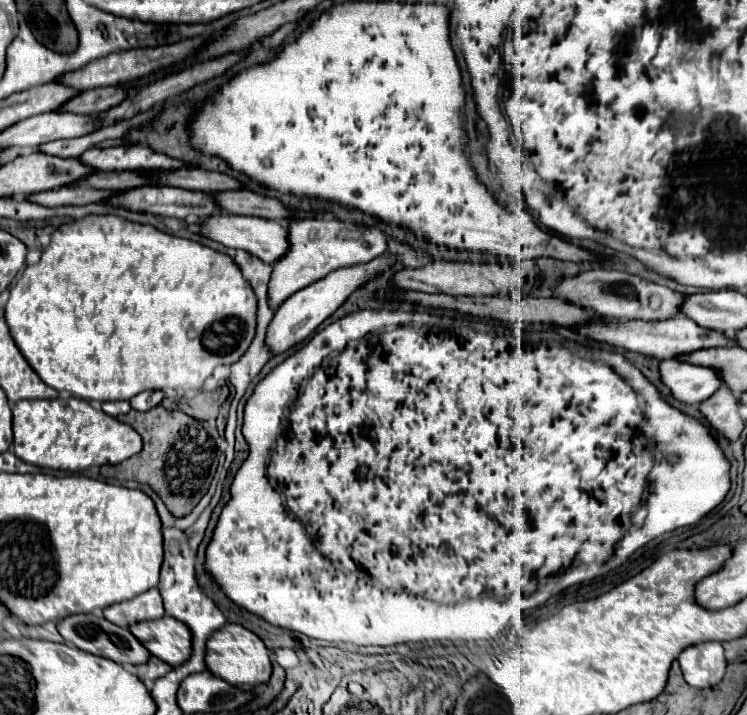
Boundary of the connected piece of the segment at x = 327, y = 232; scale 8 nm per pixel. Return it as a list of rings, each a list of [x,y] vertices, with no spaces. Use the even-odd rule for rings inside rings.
[[[304,219],[292,223],[288,231],[292,237],[292,253],[288,253],[284,261],[276,261],[272,279],[268,283],[270,285],[268,297],[272,301],[272,307],[278,307],[292,293],[326,277],[330,271],[356,265],[356,263],[368,263],[388,249],[384,231],[376,227],[362,227],[360,223],[348,223],[340,219]]]

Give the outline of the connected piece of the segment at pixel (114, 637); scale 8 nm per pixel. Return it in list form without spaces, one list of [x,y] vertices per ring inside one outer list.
[[[94,613],[66,617],[62,623],[58,623],[58,631],[74,647],[88,651],[92,655],[102,655],[106,659],[120,663],[120,665],[144,665],[150,659],[148,649],[144,649],[144,645],[140,645],[140,641],[136,641],[136,637],[128,629],[114,625],[104,617],[96,617]]]

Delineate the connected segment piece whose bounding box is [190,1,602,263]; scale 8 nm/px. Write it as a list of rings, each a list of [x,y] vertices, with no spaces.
[[[386,1],[386,3],[342,3],[342,5],[334,5],[334,7],[332,7],[328,13],[324,13],[318,21],[314,21],[314,25],[312,25],[310,29],[306,29],[306,31],[298,37],[298,41],[286,45],[284,51],[278,53],[278,57],[276,57],[272,63],[268,63],[268,65],[258,65],[258,67],[250,67],[250,69],[238,73],[228,85],[224,85],[224,87],[220,89],[220,93],[216,93],[212,99],[208,99],[208,101],[200,107],[200,111],[196,113],[196,117],[194,117],[192,125],[190,125],[190,131],[192,131],[192,145],[194,145],[196,149],[200,149],[200,151],[204,151],[204,153],[208,153],[212,156],[222,157],[224,161],[228,161],[228,163],[232,165],[232,169],[246,173],[248,177],[252,177],[252,179],[264,183],[264,185],[270,187],[270,189],[282,189],[282,191],[290,191],[290,193],[294,193],[294,195],[304,195],[304,197],[324,197],[324,199],[338,201],[338,203],[348,205],[348,207],[356,207],[356,209],[360,209],[360,211],[364,211],[364,213],[370,213],[370,215],[380,217],[382,221],[404,225],[404,227],[412,229],[416,235],[420,235],[420,237],[424,237],[426,241],[436,243],[436,245],[448,245],[448,247],[468,249],[468,251],[488,251],[488,253],[494,253],[494,255],[514,257],[514,259],[518,259],[518,261],[528,261],[528,259],[538,259],[538,257],[554,257],[554,259],[560,259],[560,261],[574,261],[574,263],[582,263],[582,261],[600,261],[602,255],[598,255],[598,253],[594,253],[594,251],[588,251],[588,249],[582,249],[582,247],[578,247],[578,245],[574,245],[574,243],[562,241],[562,237],[558,237],[558,235],[552,235],[552,233],[542,231],[540,227],[536,227],[536,223],[532,221],[532,217],[530,217],[528,213],[524,213],[524,223],[520,223],[518,217],[516,217],[514,213],[510,213],[508,209],[500,207],[500,205],[494,201],[494,197],[486,191],[486,187],[484,187],[482,183],[476,181],[474,171],[472,171],[470,165],[468,165],[468,157],[464,155],[464,145],[466,145],[466,141],[468,141],[468,133],[466,133],[466,125],[464,125],[464,121],[462,121],[462,113],[460,113],[462,105],[464,105],[464,89],[462,89],[462,77],[460,77],[460,69],[458,69],[456,57],[454,57],[454,51],[452,51],[452,47],[450,47],[450,43],[448,43],[448,9],[446,9],[446,7],[442,7],[442,5],[432,5],[432,7],[428,7],[428,3],[402,5],[402,3],[392,3],[392,1]]]

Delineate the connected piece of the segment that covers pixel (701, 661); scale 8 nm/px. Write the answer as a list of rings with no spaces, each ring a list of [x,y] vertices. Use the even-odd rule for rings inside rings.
[[[700,643],[684,649],[678,657],[684,679],[694,689],[708,689],[720,683],[726,669],[720,643]]]

